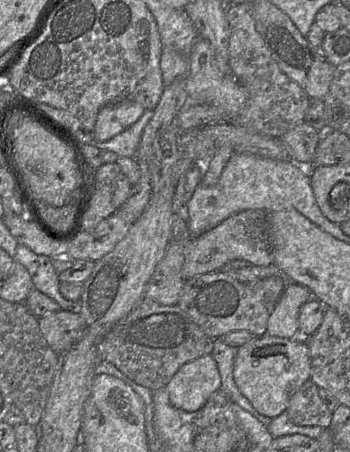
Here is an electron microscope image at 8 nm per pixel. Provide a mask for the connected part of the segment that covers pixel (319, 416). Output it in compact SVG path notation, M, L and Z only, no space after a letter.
M309 379L291 396L286 412L294 424L330 428L333 413L319 396L318 389Z

